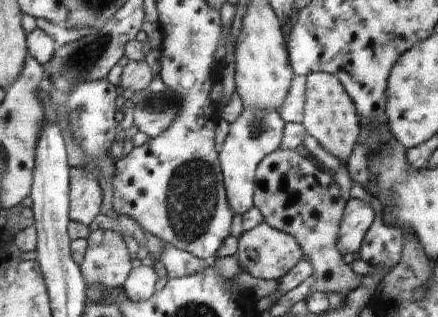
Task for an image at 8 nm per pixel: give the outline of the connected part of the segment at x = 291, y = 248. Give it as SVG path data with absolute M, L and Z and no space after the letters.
M264 222L259 223L251 230L245 230L238 238L238 245L236 257L241 263L242 271L261 280L281 280L304 258L301 245L295 238L281 230L274 229Z

